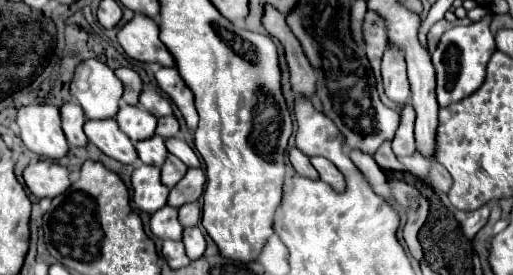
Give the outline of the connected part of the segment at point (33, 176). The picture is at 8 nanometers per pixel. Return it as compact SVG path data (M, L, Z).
M39 160L23 170L23 180L37 198L55 198L69 186L69 170L53 160Z

